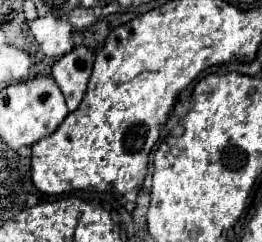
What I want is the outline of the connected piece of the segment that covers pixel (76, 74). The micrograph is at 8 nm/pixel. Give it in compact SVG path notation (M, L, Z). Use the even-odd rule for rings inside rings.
M76 47L72 53L60 57L52 65L52 79L60 87L70 111L74 111L84 97L92 63L94 63L94 53L90 53L86 47Z

